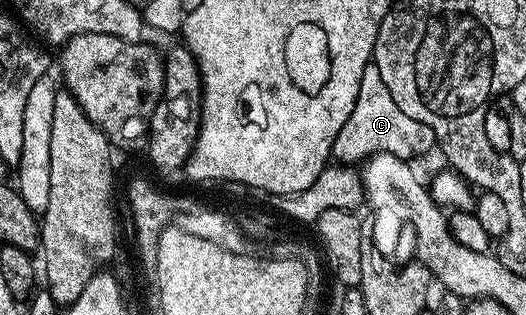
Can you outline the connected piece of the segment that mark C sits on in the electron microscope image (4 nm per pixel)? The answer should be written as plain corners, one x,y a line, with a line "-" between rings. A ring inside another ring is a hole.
373,62
364,70
366,80
360,78
360,94
356,94
356,106
350,109
348,122
342,124
340,134
334,140
333,159
345,161
346,148
361,158
377,156
379,152
387,152
407,162
413,156
422,156
425,152
435,151
436,141
432,126
424,126
424,122
416,122
392,102
392,94
388,94
388,86
384,86
384,78
380,78
380,70
376,70

